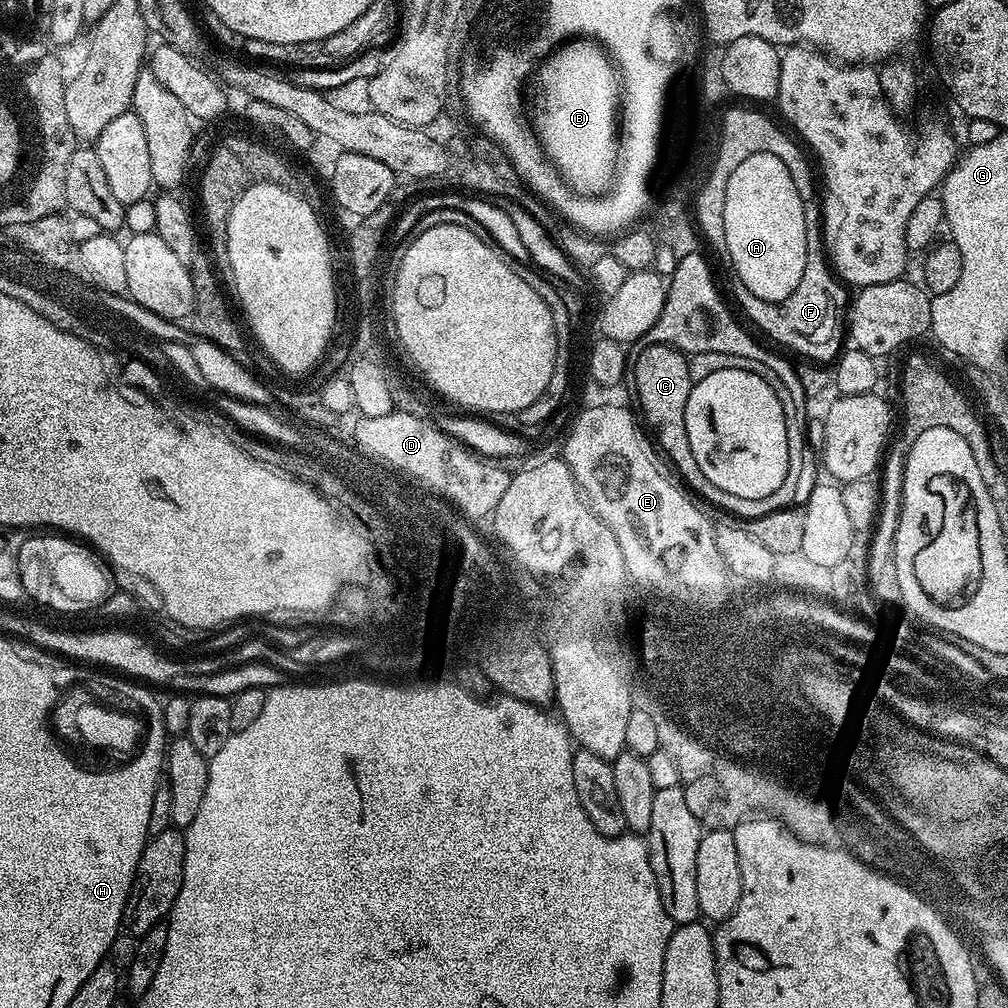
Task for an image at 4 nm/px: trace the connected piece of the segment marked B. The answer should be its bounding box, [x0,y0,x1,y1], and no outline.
[530,44,622,196]

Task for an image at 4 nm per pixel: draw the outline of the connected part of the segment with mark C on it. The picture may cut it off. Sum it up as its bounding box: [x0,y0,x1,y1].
[632,344,693,432]

